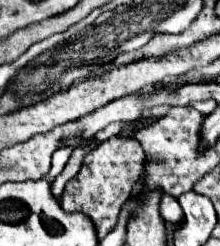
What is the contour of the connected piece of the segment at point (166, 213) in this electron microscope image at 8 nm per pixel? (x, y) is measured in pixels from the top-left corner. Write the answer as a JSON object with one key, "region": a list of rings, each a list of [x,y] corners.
{"region":[[[164,194],[162,200],[160,200],[160,216],[162,216],[164,222],[182,224],[182,208],[180,208],[178,200]]]}

